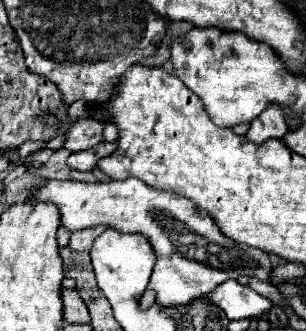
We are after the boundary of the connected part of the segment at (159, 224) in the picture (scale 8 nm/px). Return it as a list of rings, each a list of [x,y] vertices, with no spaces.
[[[49,180],[45,186],[31,192],[35,200],[51,200],[61,212],[61,222],[67,230],[93,228],[105,224],[121,232],[147,236],[151,248],[155,250],[157,264],[149,286],[157,292],[159,306],[179,306],[209,294],[221,282],[229,278],[257,278],[261,282],[273,282],[271,274],[275,262],[267,252],[239,244],[219,230],[213,218],[199,210],[191,200],[175,192],[159,190],[143,180],[109,180],[109,182],[77,182],[77,180]]]

